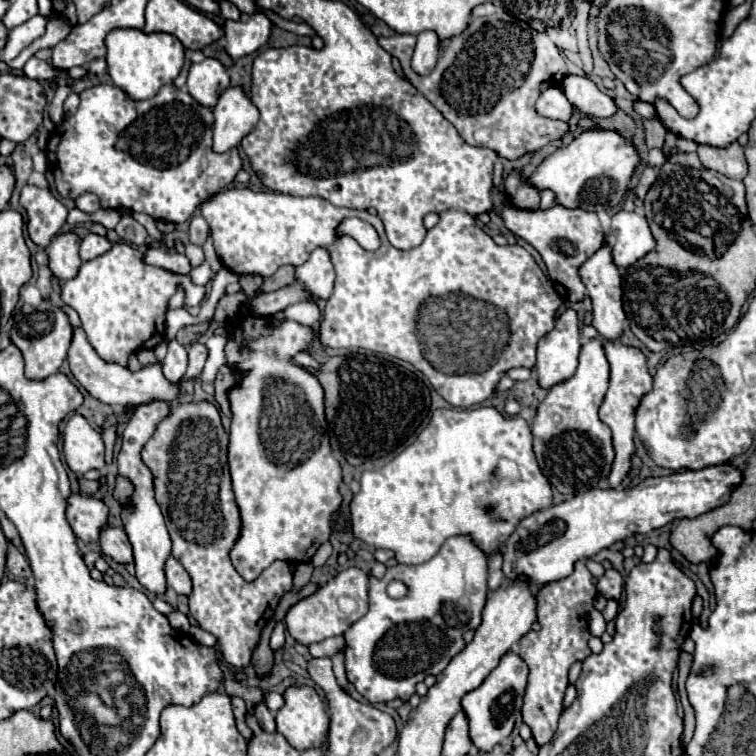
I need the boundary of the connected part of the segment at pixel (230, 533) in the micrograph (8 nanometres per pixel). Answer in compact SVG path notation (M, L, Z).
M209 400L189 402L173 406L169 416L155 426L153 436L145 442L141 450L141 460L153 474L155 500L163 510L173 540L171 556L183 564L183 568L193 580L193 592L189 594L189 610L199 622L199 626L217 638L225 662L235 668L245 668L251 664L251 656L259 642L261 630L273 618L279 598L293 588L293 576L289 572L287 562L275 562L265 568L257 580L245 582L229 562L229 550L233 548L233 542L237 540L237 534L241 530L241 518L231 490L227 444L229 436L221 426L219 410Z

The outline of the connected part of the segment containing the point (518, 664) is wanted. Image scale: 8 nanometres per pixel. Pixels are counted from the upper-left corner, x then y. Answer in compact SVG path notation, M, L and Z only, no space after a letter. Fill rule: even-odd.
M509 652L505 654L505 658L501 658L499 666L489 674L489 678L485 678L485 682L477 690L463 696L461 706L469 722L469 738L479 752L491 752L493 746L503 742L513 732L515 722L521 718L527 674L529 668L525 666L525 662L515 652Z

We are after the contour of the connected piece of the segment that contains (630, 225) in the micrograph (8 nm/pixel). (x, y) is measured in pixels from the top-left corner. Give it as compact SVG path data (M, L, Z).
M619 210L611 218L609 226L611 254L619 268L627 268L655 248L655 238L645 218L637 212Z

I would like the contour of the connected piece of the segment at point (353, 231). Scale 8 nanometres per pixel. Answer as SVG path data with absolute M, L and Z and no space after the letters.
M347 218L345 222L341 222L339 234L353 236L365 250L377 250L381 244L377 230L369 222L363 222L359 218Z

